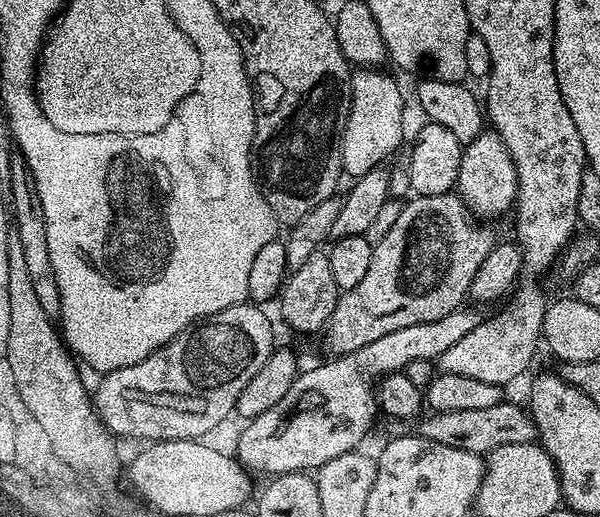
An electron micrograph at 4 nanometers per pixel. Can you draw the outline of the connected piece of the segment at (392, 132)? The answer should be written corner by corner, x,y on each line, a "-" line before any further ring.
362,66
350,77
350,113
342,131
342,171
347,177
357,178
368,170
385,165
386,159
402,144
402,127
406,124
406,104
402,101
402,88
389,76
374,66

